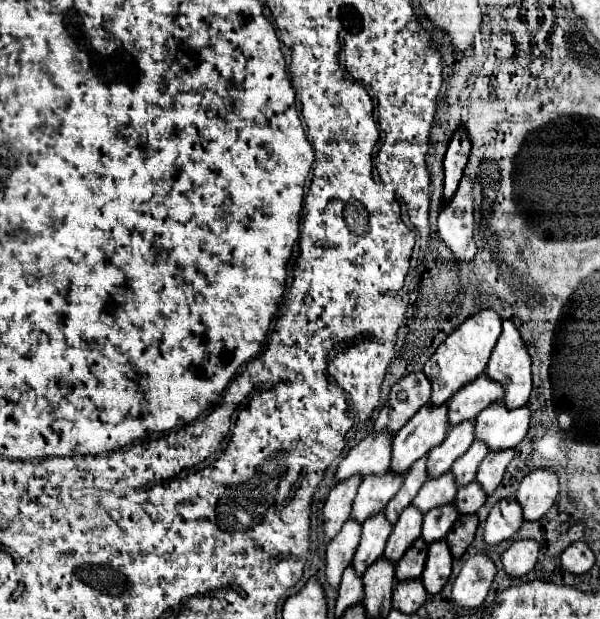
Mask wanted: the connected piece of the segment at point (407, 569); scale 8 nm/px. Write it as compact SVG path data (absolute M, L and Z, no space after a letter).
M417 539L401 557L401 561L395 565L397 581L419 579L425 567L425 557L427 557L427 543L423 539Z

